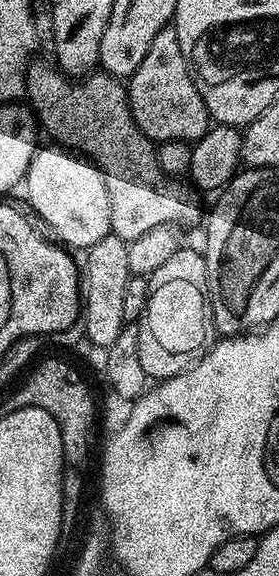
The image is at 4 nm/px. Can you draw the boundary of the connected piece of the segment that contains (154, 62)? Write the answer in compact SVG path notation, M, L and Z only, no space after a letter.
M174 26L161 28L157 37L153 37L149 53L145 53L141 65L137 65L137 69L131 74L126 89L131 112L141 133L145 133L156 144L165 141L194 144L212 126L211 114L197 89L195 78L191 76L191 68L181 53L181 41L177 41Z

